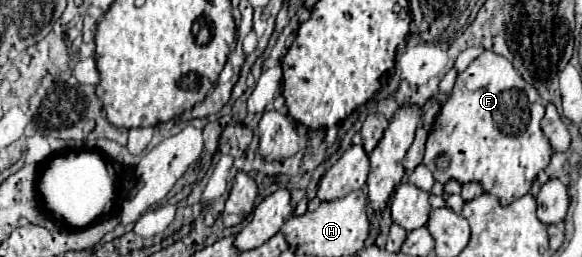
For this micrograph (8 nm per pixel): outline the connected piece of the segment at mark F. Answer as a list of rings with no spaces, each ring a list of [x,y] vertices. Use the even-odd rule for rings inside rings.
[[[485,50],[467,70],[459,72],[453,94],[441,106],[429,132],[423,164],[441,184],[447,180],[479,182],[483,192],[499,198],[501,206],[509,206],[529,192],[537,172],[551,160],[553,150],[539,126],[543,114],[545,106],[537,90],[521,78],[507,58]],[[439,154],[451,158],[447,170],[435,168],[435,156]]]

